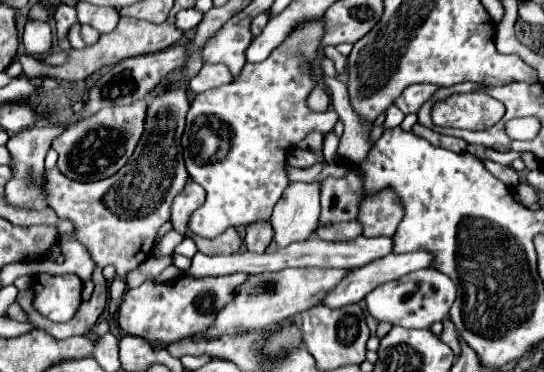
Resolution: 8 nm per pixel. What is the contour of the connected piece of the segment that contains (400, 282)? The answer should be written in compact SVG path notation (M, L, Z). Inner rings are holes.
M434 268L416 270L406 274L404 278L380 284L372 292L366 294L366 310L378 322L390 322L402 328L430 328L434 322L442 322L448 318L448 310L456 298L456 286L450 278Z

